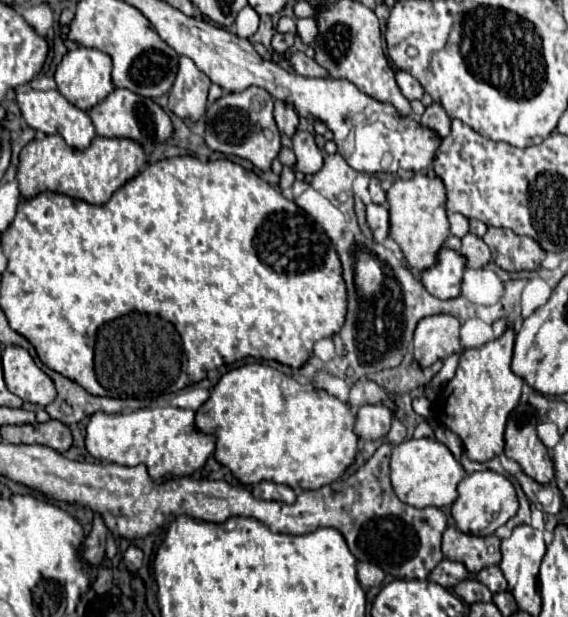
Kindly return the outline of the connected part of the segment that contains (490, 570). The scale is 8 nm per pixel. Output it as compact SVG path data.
M497 565L481 569L477 573L477 581L483 583L483 585L487 585L491 593L499 593L499 591L507 589L507 581L505 581L505 577L503 577L503 573L501 573L501 569Z

